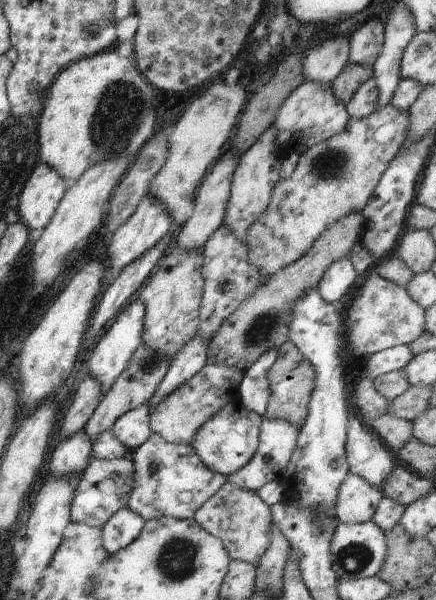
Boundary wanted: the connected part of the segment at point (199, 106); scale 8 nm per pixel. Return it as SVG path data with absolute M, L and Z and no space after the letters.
M224 77L216 83L213 81L213 85L208 85L204 94L188 105L188 109L176 123L176 129L170 135L168 159L158 175L152 179L148 189L150 195L166 207L173 223L178 226L190 219L197 187L234 139L241 113L248 101L246 90L239 83L228 85Z

